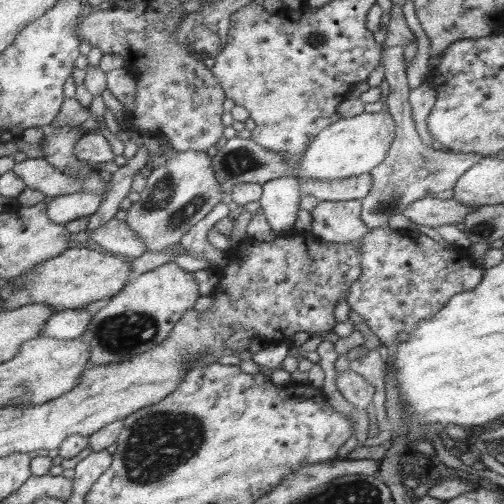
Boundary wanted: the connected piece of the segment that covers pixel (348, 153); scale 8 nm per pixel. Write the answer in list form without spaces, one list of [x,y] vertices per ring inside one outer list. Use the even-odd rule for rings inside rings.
[[[386,110],[364,112],[352,118],[341,118],[329,124],[311,140],[296,170],[299,182],[334,182],[370,173],[383,162],[395,137],[395,122]]]

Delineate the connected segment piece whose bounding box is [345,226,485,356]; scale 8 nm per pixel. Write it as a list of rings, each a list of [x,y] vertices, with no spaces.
[[[388,226],[373,228],[356,244],[361,273],[345,298],[350,309],[361,315],[380,338],[389,356],[396,352],[399,332],[414,332],[418,323],[437,315],[454,295],[476,288],[485,271],[465,258],[464,248],[458,245],[444,248],[416,229],[402,234]]]

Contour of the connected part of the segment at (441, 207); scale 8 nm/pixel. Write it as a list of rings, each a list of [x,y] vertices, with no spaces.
[[[425,197],[412,202],[409,209],[404,212],[406,216],[416,223],[426,227],[438,227],[444,224],[462,225],[466,216],[476,211],[476,206],[462,206],[458,200],[438,200],[434,197]]]

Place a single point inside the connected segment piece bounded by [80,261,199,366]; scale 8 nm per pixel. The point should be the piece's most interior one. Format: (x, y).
(137, 319)

